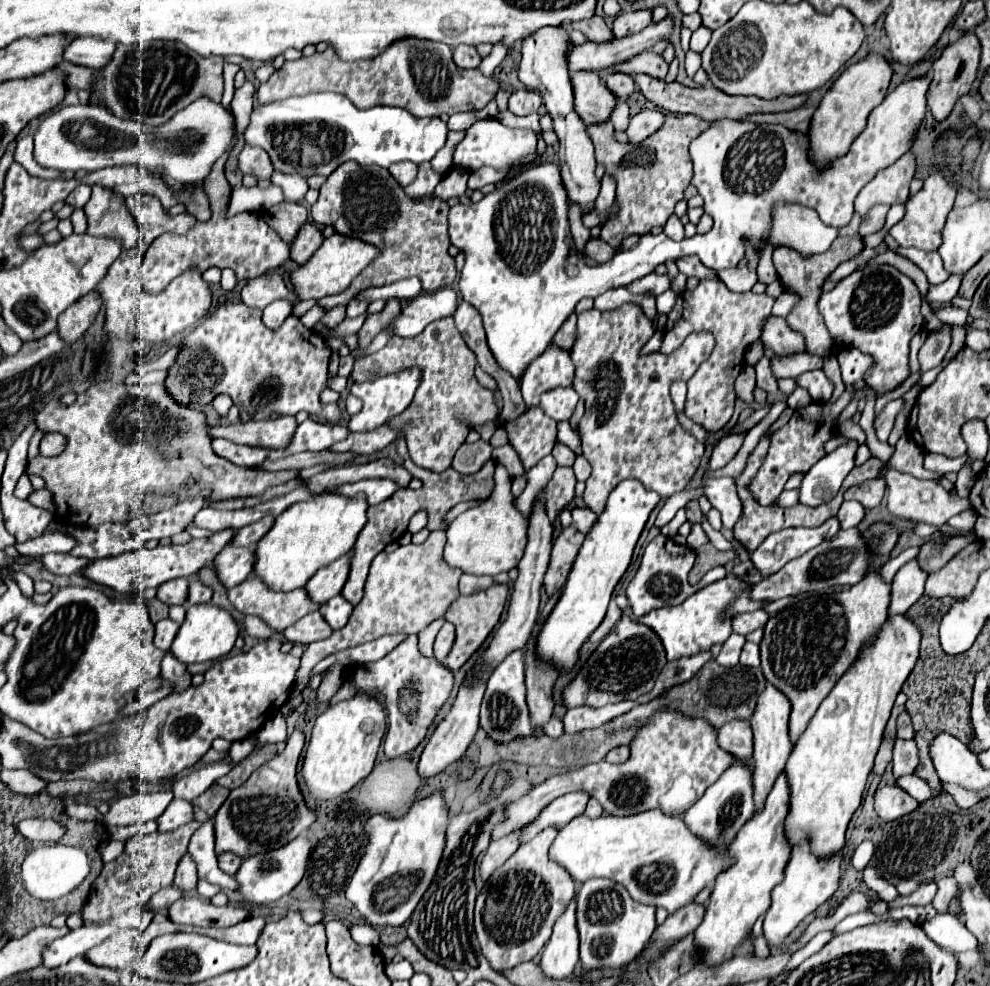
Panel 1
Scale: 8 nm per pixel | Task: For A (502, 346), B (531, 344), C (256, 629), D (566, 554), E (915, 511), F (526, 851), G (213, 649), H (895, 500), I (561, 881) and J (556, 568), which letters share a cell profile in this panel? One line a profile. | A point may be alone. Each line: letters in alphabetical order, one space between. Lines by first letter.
A B
C
D J
E H
F I
G

